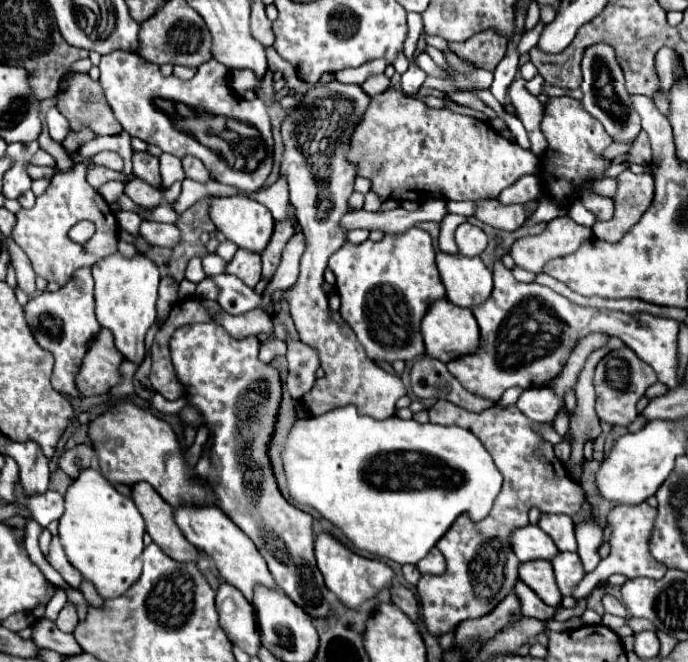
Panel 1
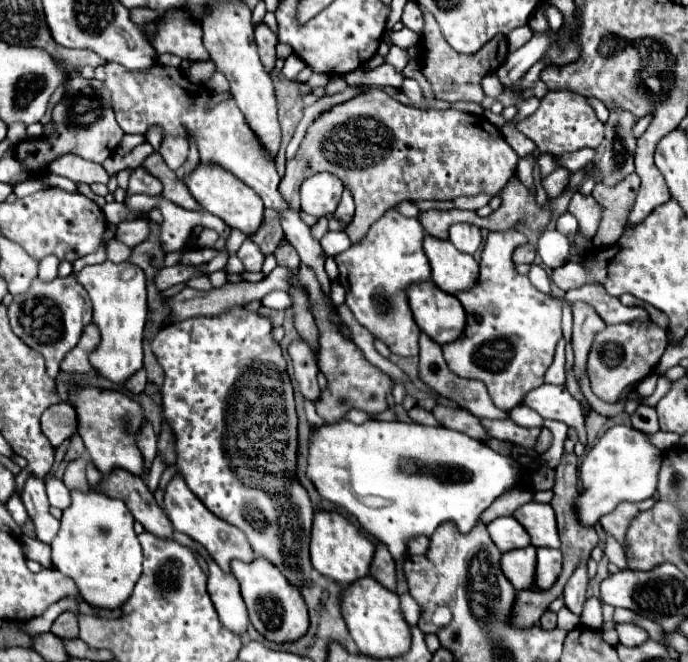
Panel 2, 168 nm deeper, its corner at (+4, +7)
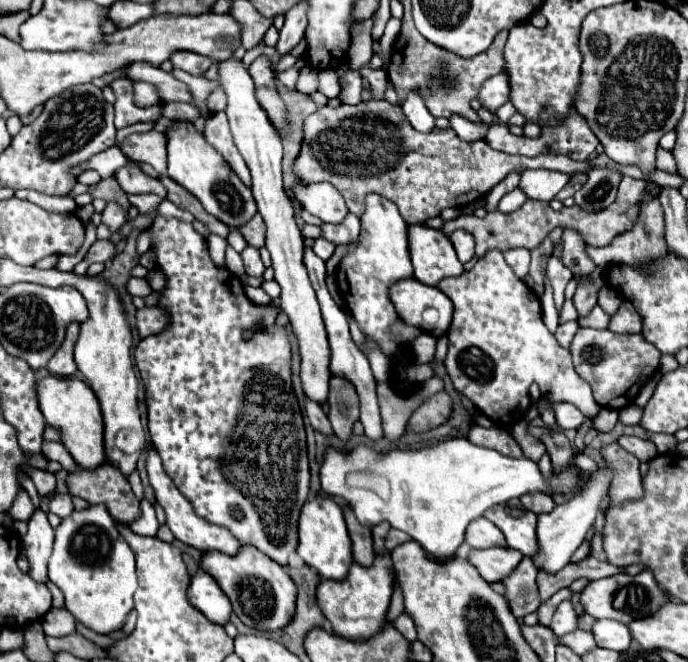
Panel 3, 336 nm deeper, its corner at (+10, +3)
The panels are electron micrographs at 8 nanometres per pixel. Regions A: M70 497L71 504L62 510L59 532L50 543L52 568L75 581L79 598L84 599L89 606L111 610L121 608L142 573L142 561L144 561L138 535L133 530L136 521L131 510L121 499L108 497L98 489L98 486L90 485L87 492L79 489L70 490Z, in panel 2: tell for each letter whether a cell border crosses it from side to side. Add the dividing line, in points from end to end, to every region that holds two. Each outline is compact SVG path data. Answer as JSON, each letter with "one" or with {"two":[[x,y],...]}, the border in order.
{"A":"one"}

